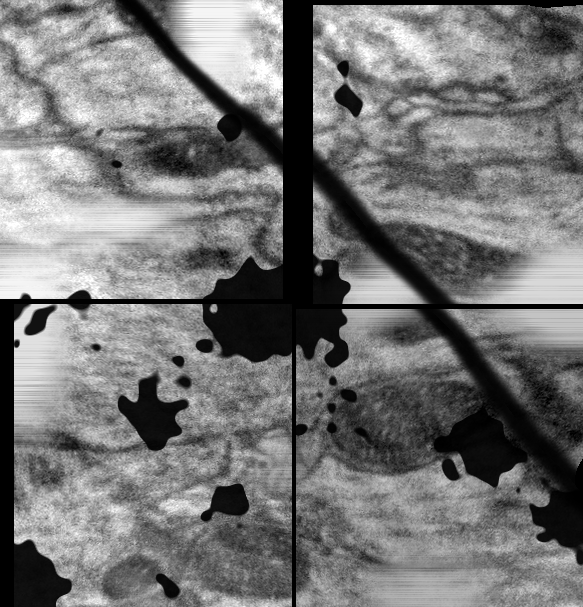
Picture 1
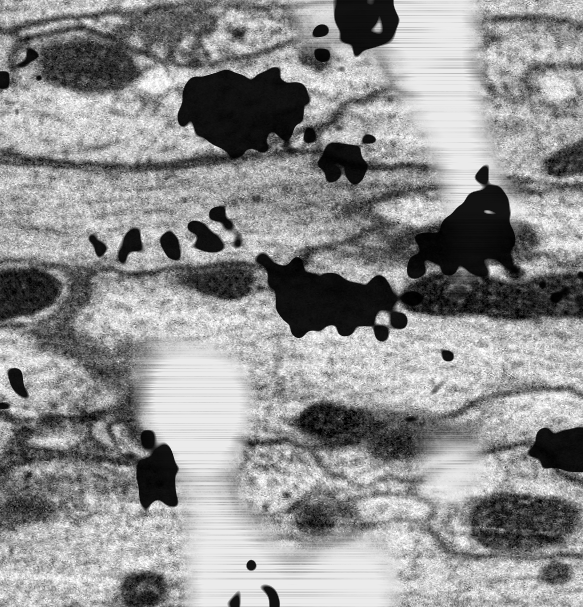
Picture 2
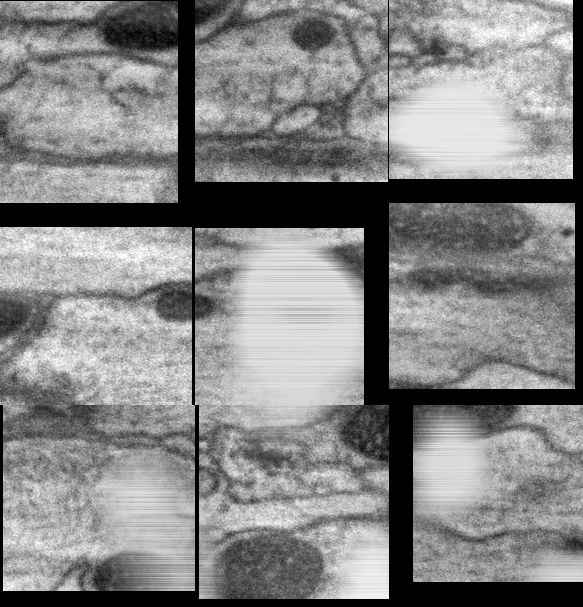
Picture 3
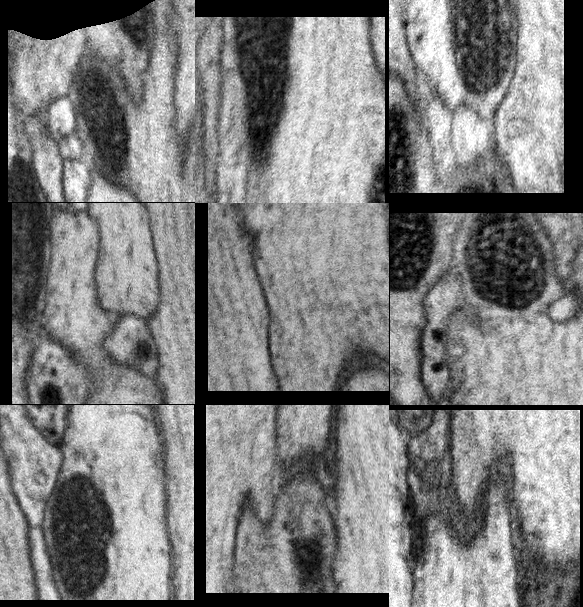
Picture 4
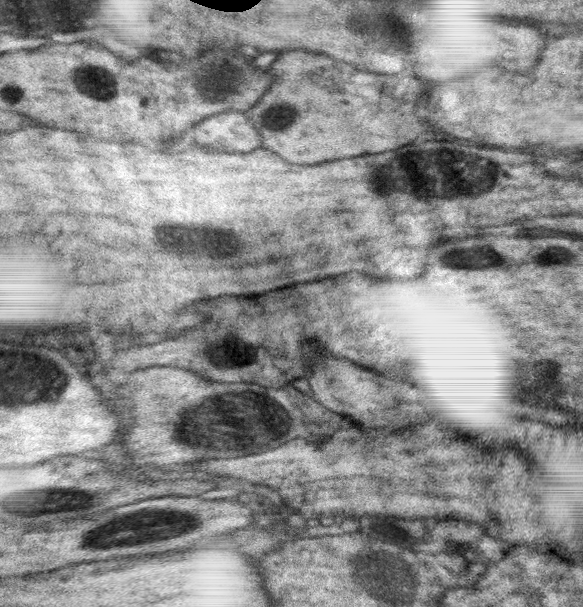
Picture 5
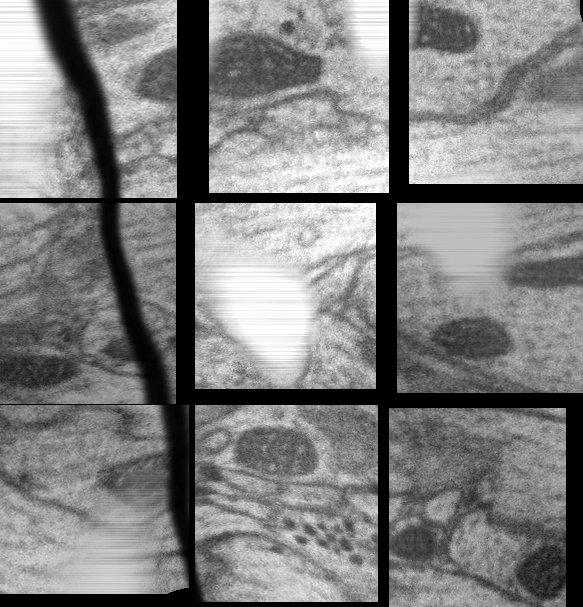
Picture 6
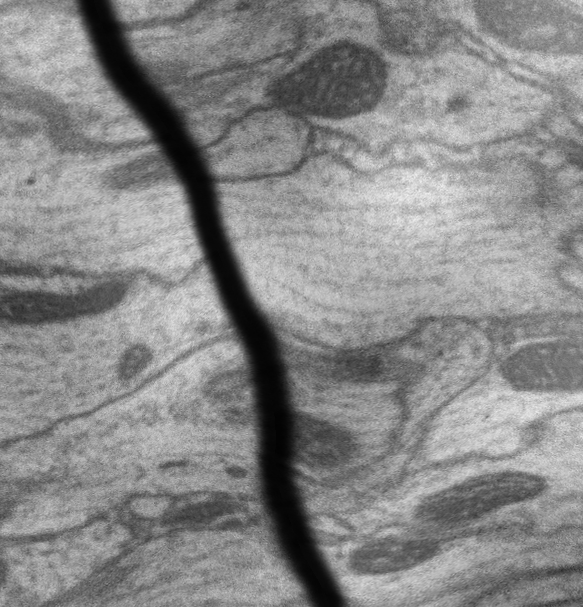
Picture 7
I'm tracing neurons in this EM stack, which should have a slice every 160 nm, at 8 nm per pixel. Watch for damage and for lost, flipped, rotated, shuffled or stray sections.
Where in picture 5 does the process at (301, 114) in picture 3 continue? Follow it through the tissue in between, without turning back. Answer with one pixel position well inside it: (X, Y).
(236, 132)

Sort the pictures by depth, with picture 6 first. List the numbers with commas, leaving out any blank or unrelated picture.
6, 7, 5, 1, 3, 2, 4

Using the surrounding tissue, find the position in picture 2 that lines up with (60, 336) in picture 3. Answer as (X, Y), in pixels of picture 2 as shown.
(63, 312)

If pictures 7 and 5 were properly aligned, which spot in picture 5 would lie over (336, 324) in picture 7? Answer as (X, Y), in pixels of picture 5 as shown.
(219, 301)

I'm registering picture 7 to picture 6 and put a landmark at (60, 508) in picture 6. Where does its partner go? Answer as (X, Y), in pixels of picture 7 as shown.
(554, 500)

